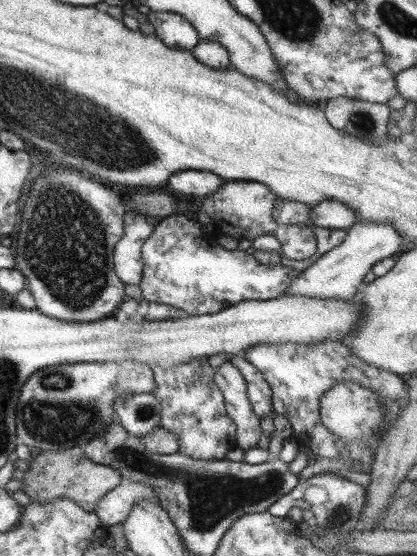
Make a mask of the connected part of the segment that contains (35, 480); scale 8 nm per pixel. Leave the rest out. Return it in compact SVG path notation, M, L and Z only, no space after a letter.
M82 446L58 451L41 450L37 456L30 458L28 465L28 472L23 478L25 479L23 491L31 501L54 502L67 498L88 512L94 512L100 499L123 481L118 471L88 458Z

